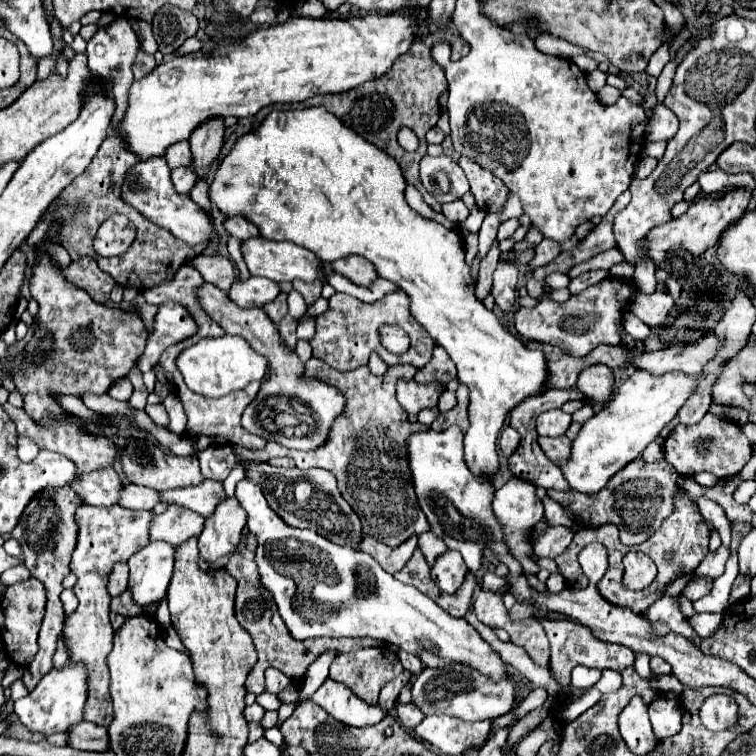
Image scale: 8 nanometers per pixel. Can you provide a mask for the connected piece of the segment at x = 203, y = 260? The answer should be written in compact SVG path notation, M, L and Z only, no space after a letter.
M198 255L192 261L192 267L202 275L202 279L206 283L212 283L212 285L220 287L222 291L230 289L230 285L236 279L232 261L222 255Z

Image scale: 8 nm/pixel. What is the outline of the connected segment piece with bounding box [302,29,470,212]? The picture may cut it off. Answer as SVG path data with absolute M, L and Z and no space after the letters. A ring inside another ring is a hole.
M434 31L434 33L418 33L414 35L414 43L410 47L408 53L400 55L392 69L370 81L364 83L358 89L350 89L346 93L338 93L338 95L318 95L312 97L310 101L302 103L302 107L326 107L330 113L334 113L346 127L350 127L352 131L356 131L362 139L374 143L378 149L386 151L392 159L396 159L396 163L400 165L404 179L408 185L414 185L420 191L425 202L436 212L442 211L442 205L424 189L422 183L418 181L418 161L422 159L422 155L426 155L426 131L432 129L440 117L440 107L438 107L438 97L444 93L446 89L446 77L444 77L444 69L438 69L438 65L434 65L432 57L430 57L430 49L436 41L442 39L442 35L452 43L452 61L458 61L460 57L468 55L470 45L458 35L458 33L450 33L450 31ZM400 127L410 127L418 139L420 139L420 147L416 149L416 153L406 153L398 141L396 141L396 133Z

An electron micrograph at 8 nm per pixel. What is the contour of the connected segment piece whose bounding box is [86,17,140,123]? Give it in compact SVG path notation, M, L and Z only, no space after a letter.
M118 17L108 27L100 27L94 33L94 37L88 41L88 49L86 51L88 51L88 65L90 65L90 69L94 73L102 75L102 77L114 79L112 99L116 101L116 109L120 109L120 111L114 113L114 119L112 119L116 123L122 119L122 113L126 111L126 87L130 87L130 83L134 81L130 67L132 67L132 61L134 61L134 57L138 53L138 47L140 47L138 45L138 35L134 33L130 21L128 19L122 19L122 17Z

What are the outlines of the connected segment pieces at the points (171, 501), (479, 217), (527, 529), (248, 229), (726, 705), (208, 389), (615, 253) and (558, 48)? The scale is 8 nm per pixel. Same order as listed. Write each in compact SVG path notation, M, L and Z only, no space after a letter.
M202 481L200 485L194 487L184 487L184 489L170 489L160 493L160 501L166 505L180 505L186 507L200 517L210 517L214 511L214 505L226 497L224 487L220 481Z
M474 207L474 209L470 211L470 215L460 223L460 227L466 229L466 231L470 231L470 233L478 233L484 217L486 217L486 211L480 211L480 209Z
M514 477L500 487L494 493L494 501L492 501L492 511L496 521L502 527L504 533L504 543L510 551L510 555L522 565L522 575L536 575L540 571L536 559L534 559L534 527L540 523L540 519L544 517L544 507L542 501L536 497L536 487L534 485L526 485L524 481L514 481Z
M230 215L230 217L226 217L224 219L224 227L236 239L250 239L250 237L258 235L256 225L250 219L242 217L242 215Z
M726 695L708 697L700 709L702 725L706 725L706 729L710 731L722 731L734 727L736 717L738 717L738 705L734 703L732 697Z
M230 335L200 339L198 343L182 349L176 357L176 367L182 373L188 389L204 397L228 395L232 391L244 389L250 381L262 381L266 375L266 359L254 353L254 349L250 349L250 345L242 341L242 337Z
M614 247L614 249L608 249L608 251L604 251L604 253L598 253L598 255L594 255L594 257L586 259L586 261L580 263L580 265L574 265L566 275L568 275L568 277L576 277L576 275L586 273L586 271L590 271L590 269L610 269L610 267L614 267L614 265L618 265L618 263L624 263L624 261L626 261L624 253L622 253L618 247Z
M539 33L535 39L535 45L540 45L536 46L537 49L545 54L564 58L573 58L588 52L587 49L572 45L562 39L554 38L547 33Z

